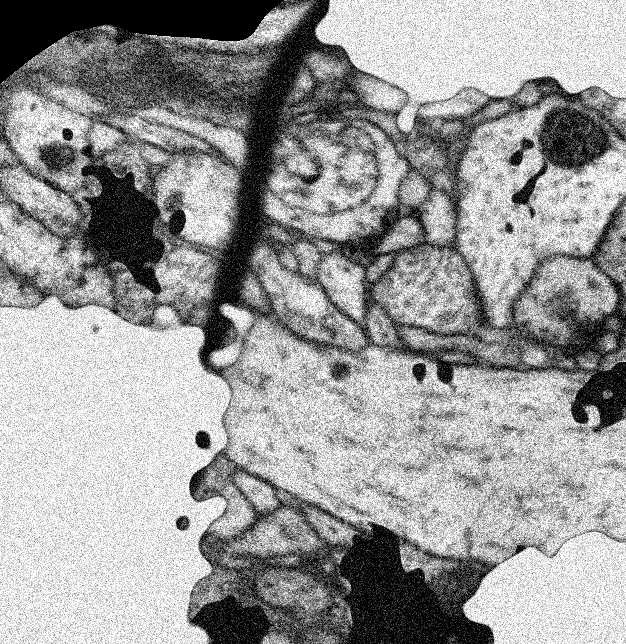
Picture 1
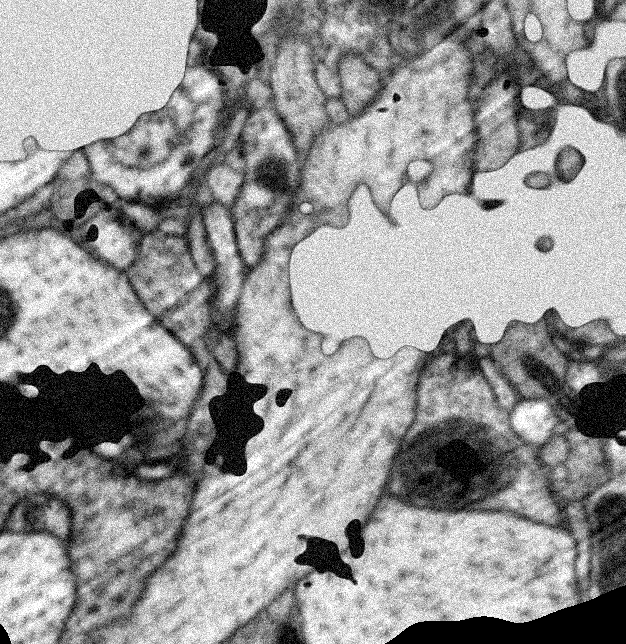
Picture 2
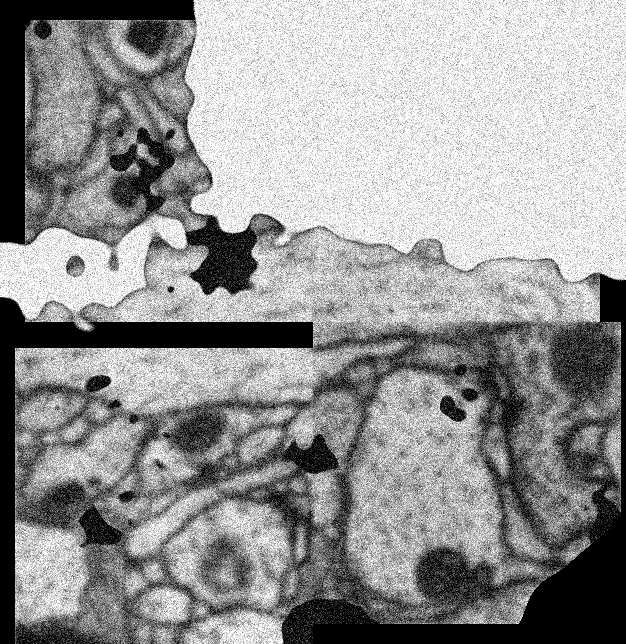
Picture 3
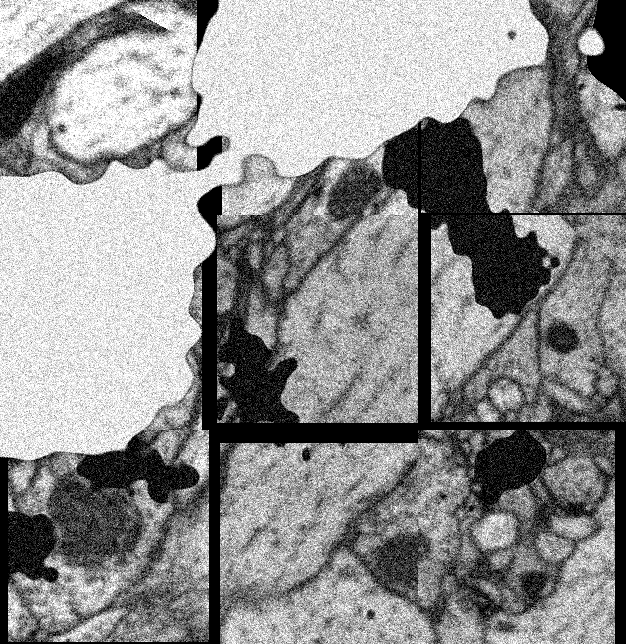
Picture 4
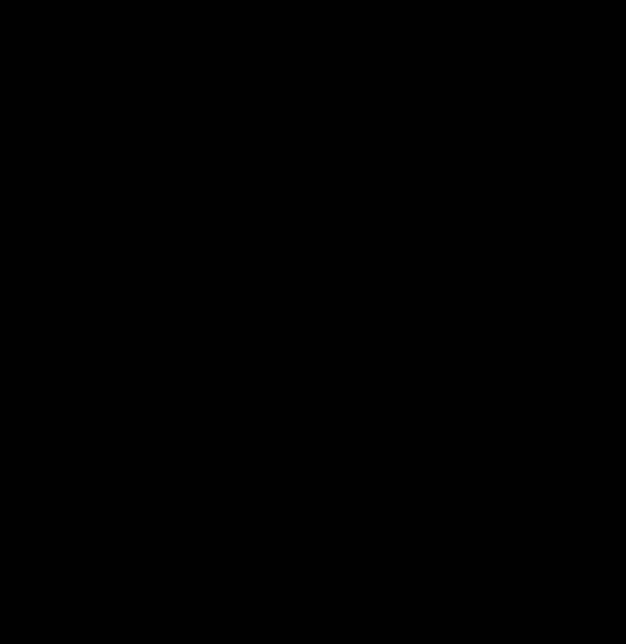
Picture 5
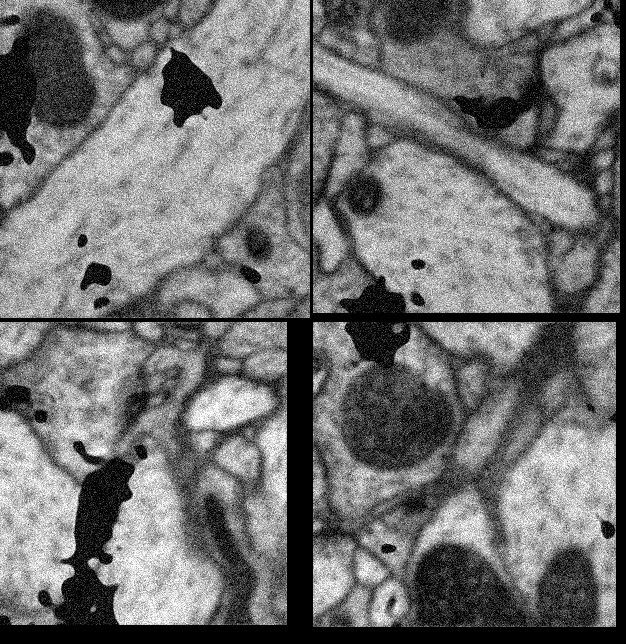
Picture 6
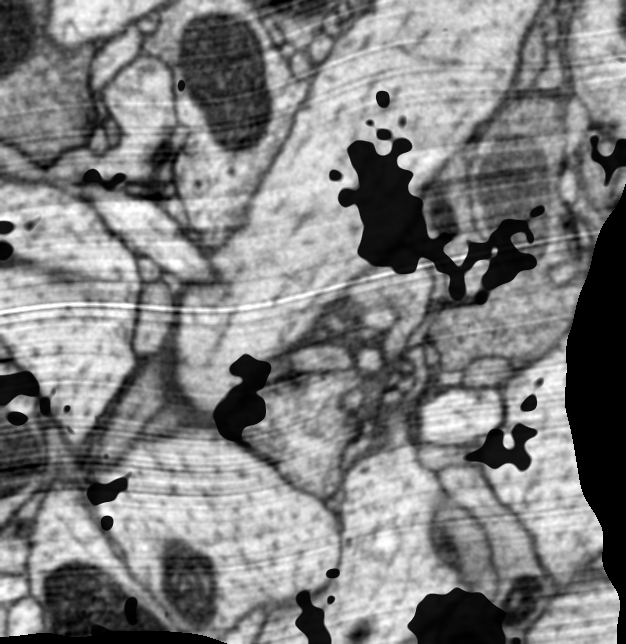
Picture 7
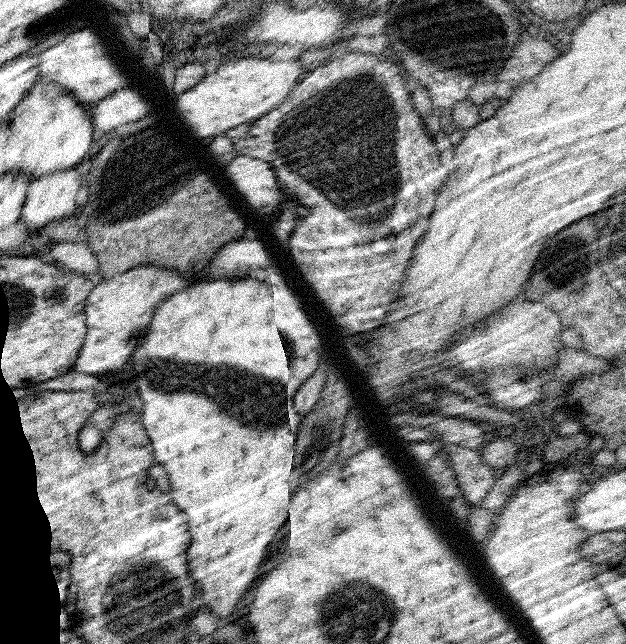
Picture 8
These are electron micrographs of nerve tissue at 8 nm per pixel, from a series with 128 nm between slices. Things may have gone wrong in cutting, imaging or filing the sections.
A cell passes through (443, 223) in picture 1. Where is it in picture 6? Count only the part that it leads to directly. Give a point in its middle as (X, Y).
(520, 132)

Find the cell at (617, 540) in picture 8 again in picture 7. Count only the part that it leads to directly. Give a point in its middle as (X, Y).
(435, 458)

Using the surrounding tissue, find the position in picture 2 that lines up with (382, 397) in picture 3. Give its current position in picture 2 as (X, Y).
(185, 350)

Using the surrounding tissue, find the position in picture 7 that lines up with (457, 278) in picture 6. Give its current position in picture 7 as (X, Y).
(59, 310)

